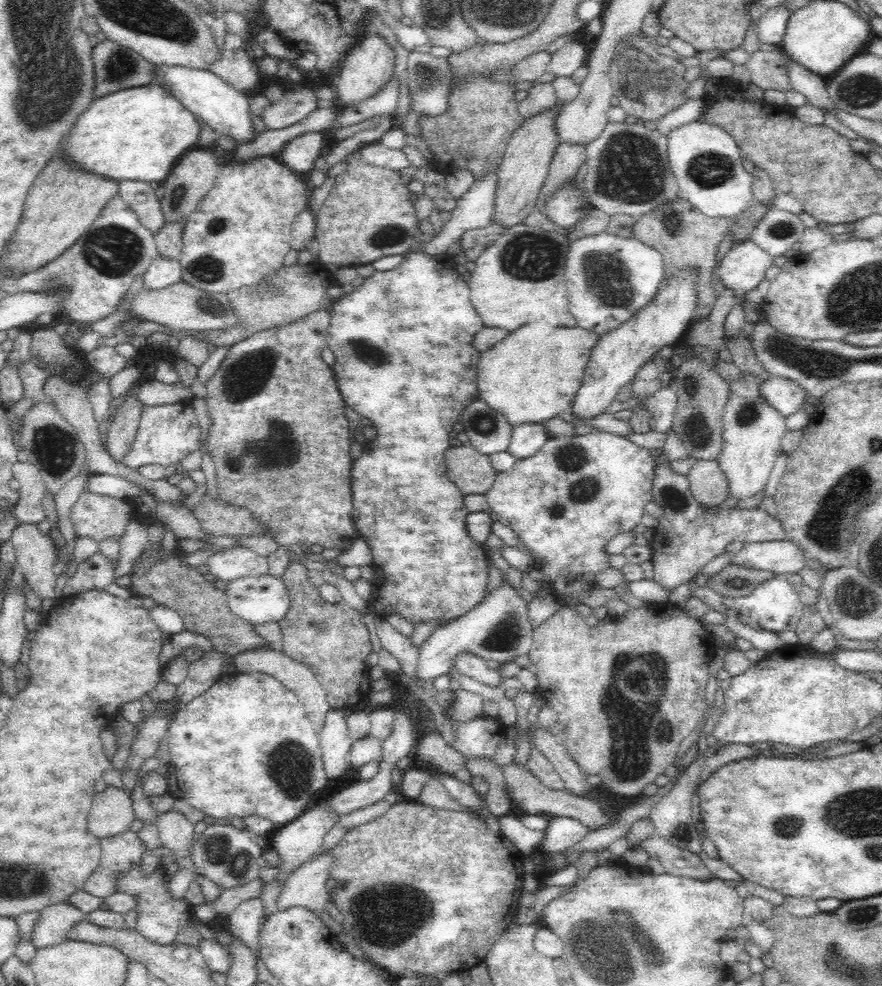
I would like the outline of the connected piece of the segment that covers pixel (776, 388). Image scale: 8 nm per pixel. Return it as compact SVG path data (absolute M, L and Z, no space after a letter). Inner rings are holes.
M770 376L762 383L760 391L764 399L785 417L798 412L810 395L798 381L786 377Z

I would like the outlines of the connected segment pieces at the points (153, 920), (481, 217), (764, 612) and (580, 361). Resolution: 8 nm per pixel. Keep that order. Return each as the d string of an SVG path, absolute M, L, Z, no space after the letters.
M141 862L132 866L124 876L118 878L118 886L114 891L124 891L132 893L138 897L136 909L138 909L138 918L134 929L149 941L155 942L160 946L168 946L175 942L180 926L187 922L190 904L186 900L175 899L170 894L168 882L165 882L156 870L143 874L141 872Z
M498 168L478 177L468 192L457 198L457 205L451 210L451 218L431 241L422 244L422 252L429 255L450 251L452 242L460 239L463 232L486 228L492 223L492 214L496 203L496 182Z
M775 575L774 578L760 582L756 590L748 596L736 597L732 609L736 611L738 621L749 628L760 631L785 632L798 630L798 623L802 618L804 604L796 594L795 587L784 576Z
M542 320L509 332L504 340L480 354L479 399L502 414L513 427L528 422L546 422L560 412L569 412L599 337L578 326L552 328Z

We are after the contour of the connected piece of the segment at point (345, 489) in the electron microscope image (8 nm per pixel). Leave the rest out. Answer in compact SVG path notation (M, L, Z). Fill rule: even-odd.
M317 310L315 313L307 314L306 317L296 319L294 322L280 326L270 327L256 331L244 340L228 347L226 356L220 363L216 374L205 384L207 396L205 403L209 414L209 429L207 434L207 451L215 466L216 486L219 497L227 504L245 508L253 513L253 518L263 522L270 537L274 538L279 545L278 550L267 557L269 563L269 573L280 578L291 560L289 553L298 553L300 545L322 545L326 549L340 549L342 552L348 550L358 539L356 533L356 523L352 519L354 505L352 505L352 482L351 468L354 461L350 460L350 431L349 422L344 415L345 402L343 401L340 389L335 379L335 371L322 362L318 352L322 352L327 346L329 322L331 321L330 310Z

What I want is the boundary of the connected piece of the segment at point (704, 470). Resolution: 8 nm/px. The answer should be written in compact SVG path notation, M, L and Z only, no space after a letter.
M697 460L687 474L690 491L701 505L716 506L731 498L728 478L714 460Z

